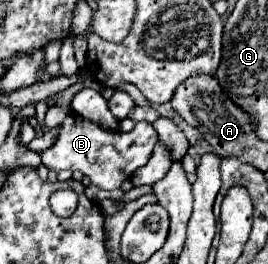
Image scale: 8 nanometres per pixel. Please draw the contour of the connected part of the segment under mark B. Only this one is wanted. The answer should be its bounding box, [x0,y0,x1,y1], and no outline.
[41,112,157,190]

